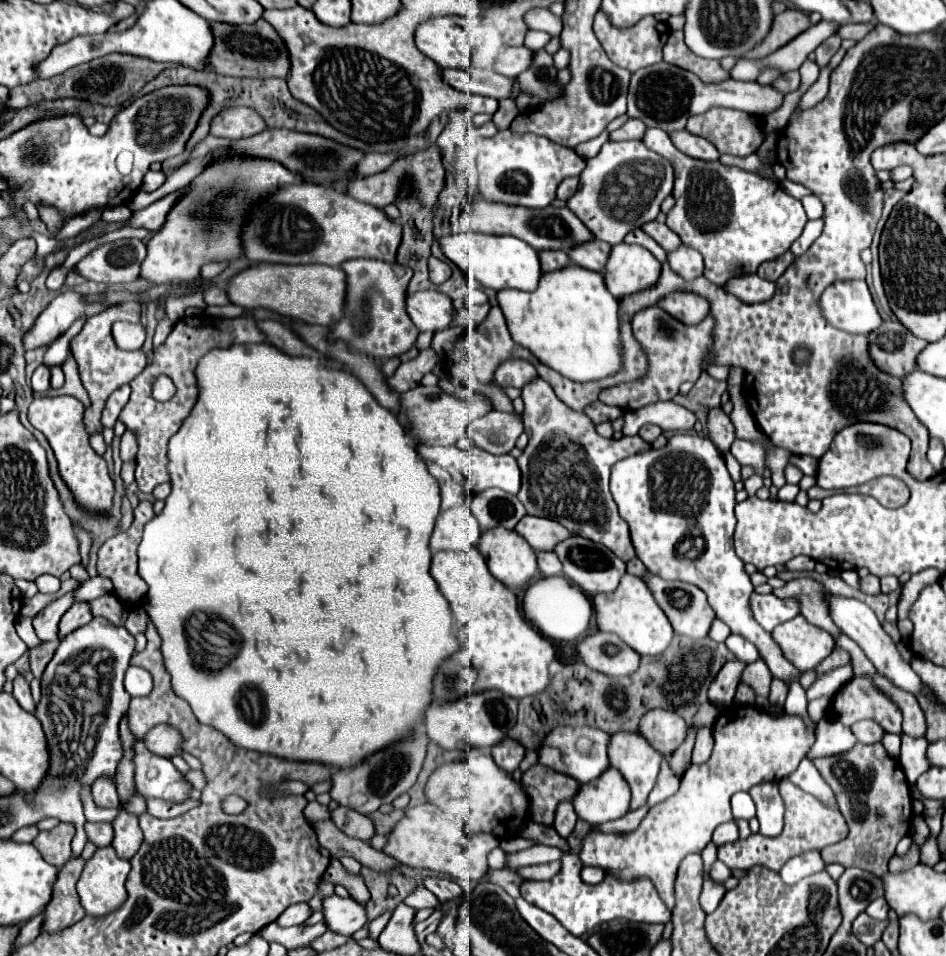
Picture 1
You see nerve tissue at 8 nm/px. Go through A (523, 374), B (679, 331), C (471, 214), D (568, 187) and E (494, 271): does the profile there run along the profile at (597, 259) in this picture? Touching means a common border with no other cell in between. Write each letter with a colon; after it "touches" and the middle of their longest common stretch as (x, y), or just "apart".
A: apart
B: apart
C: touches (581, 244)
D: apart
E: apart

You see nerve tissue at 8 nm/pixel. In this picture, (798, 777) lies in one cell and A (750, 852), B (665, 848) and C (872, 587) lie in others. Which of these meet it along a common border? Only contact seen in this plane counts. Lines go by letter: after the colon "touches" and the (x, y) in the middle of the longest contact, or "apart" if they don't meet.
A: touches (811, 793)
B: touches (797, 767)
C: apart

